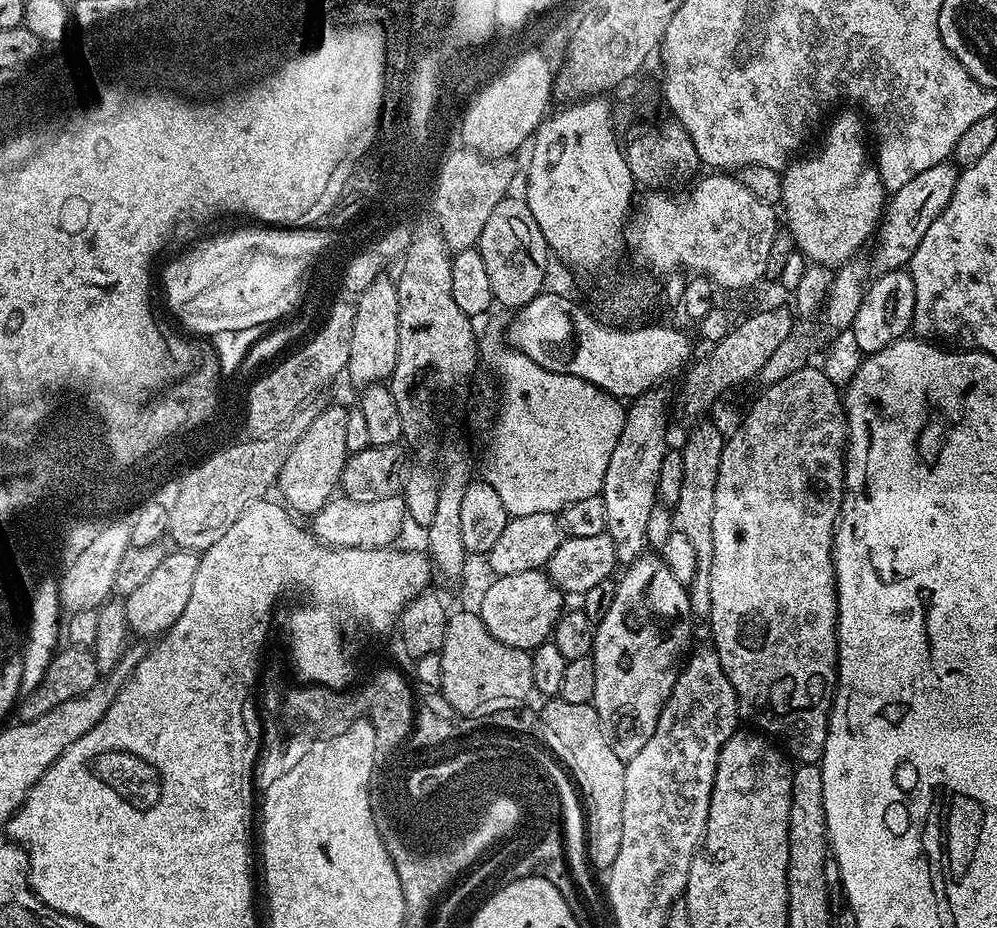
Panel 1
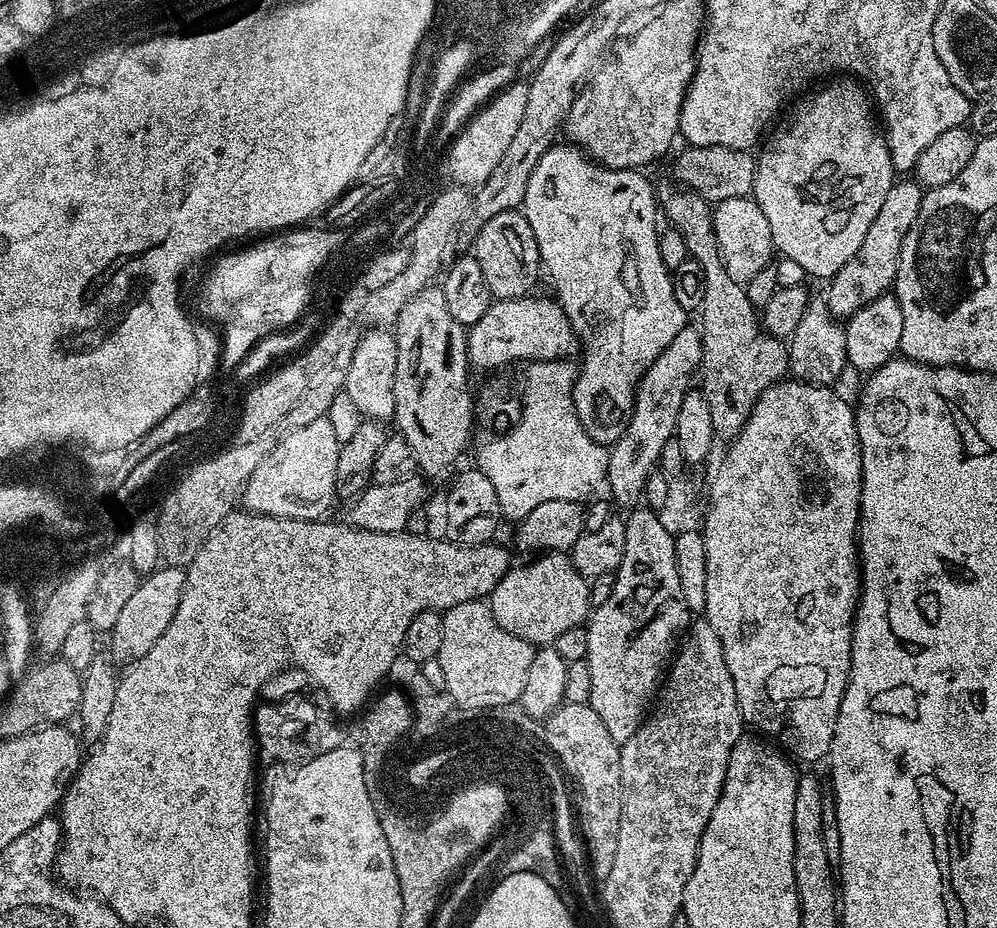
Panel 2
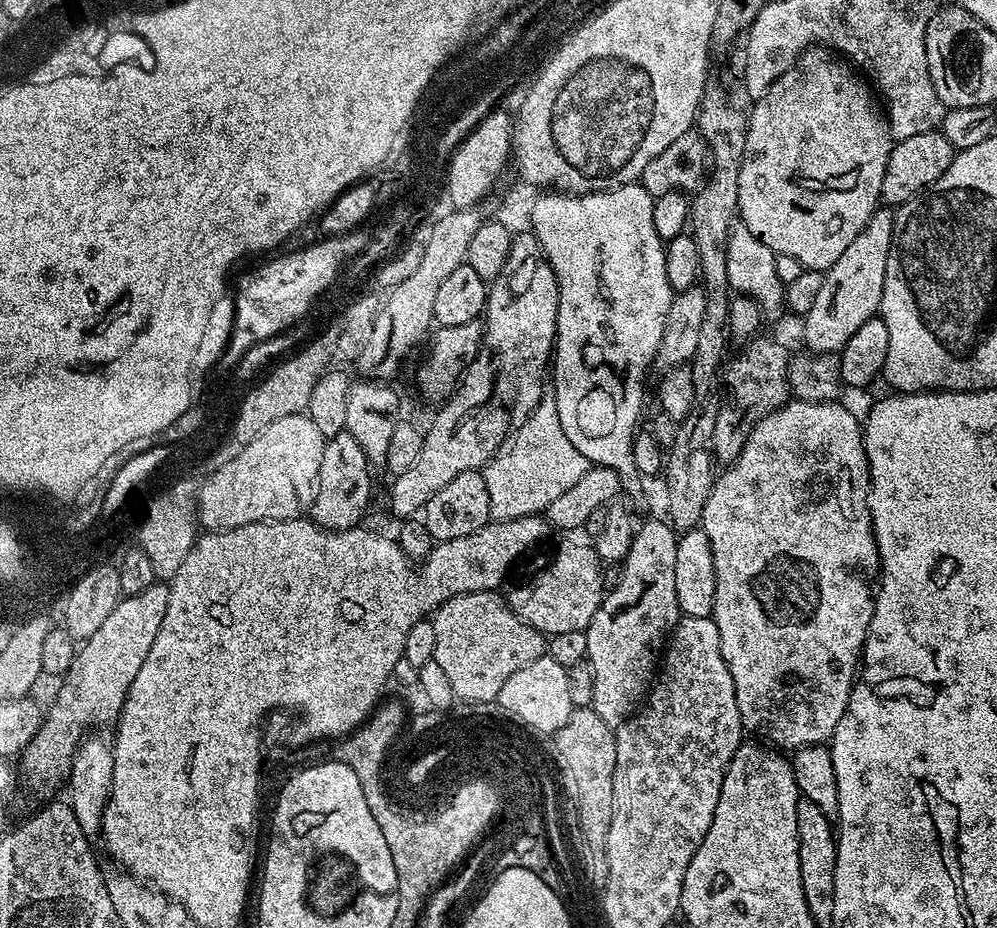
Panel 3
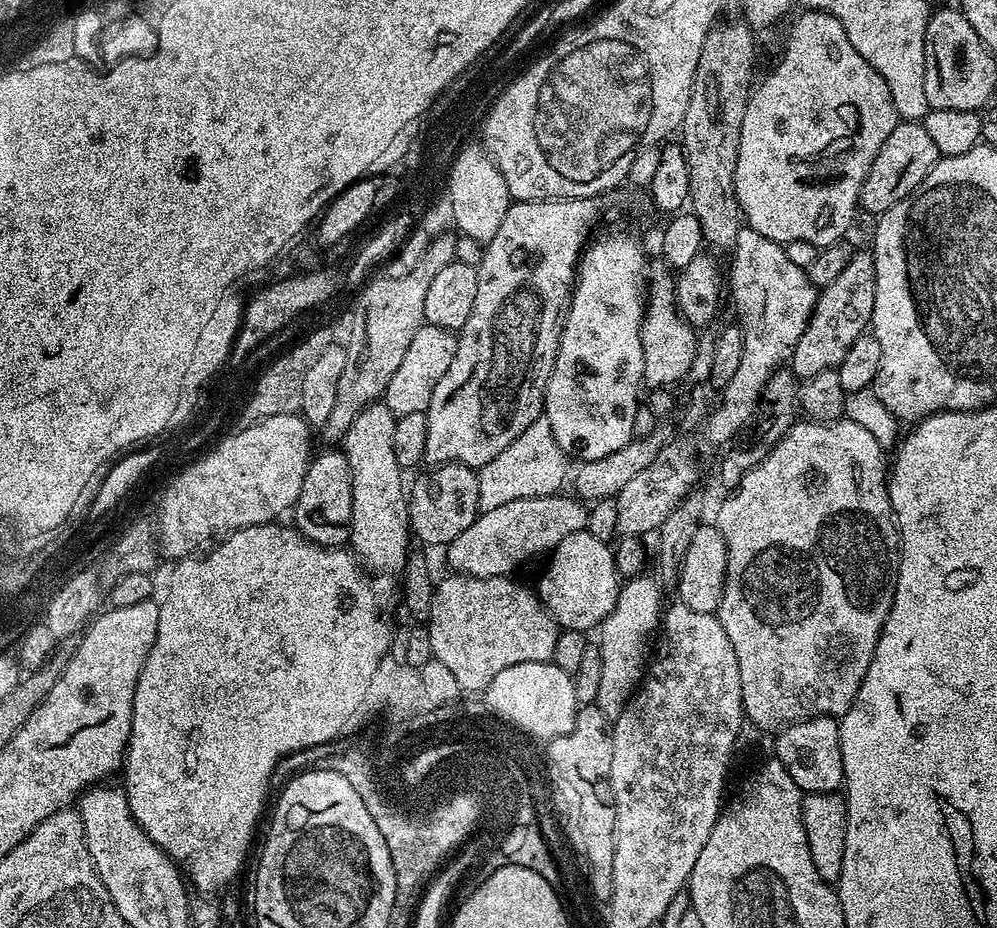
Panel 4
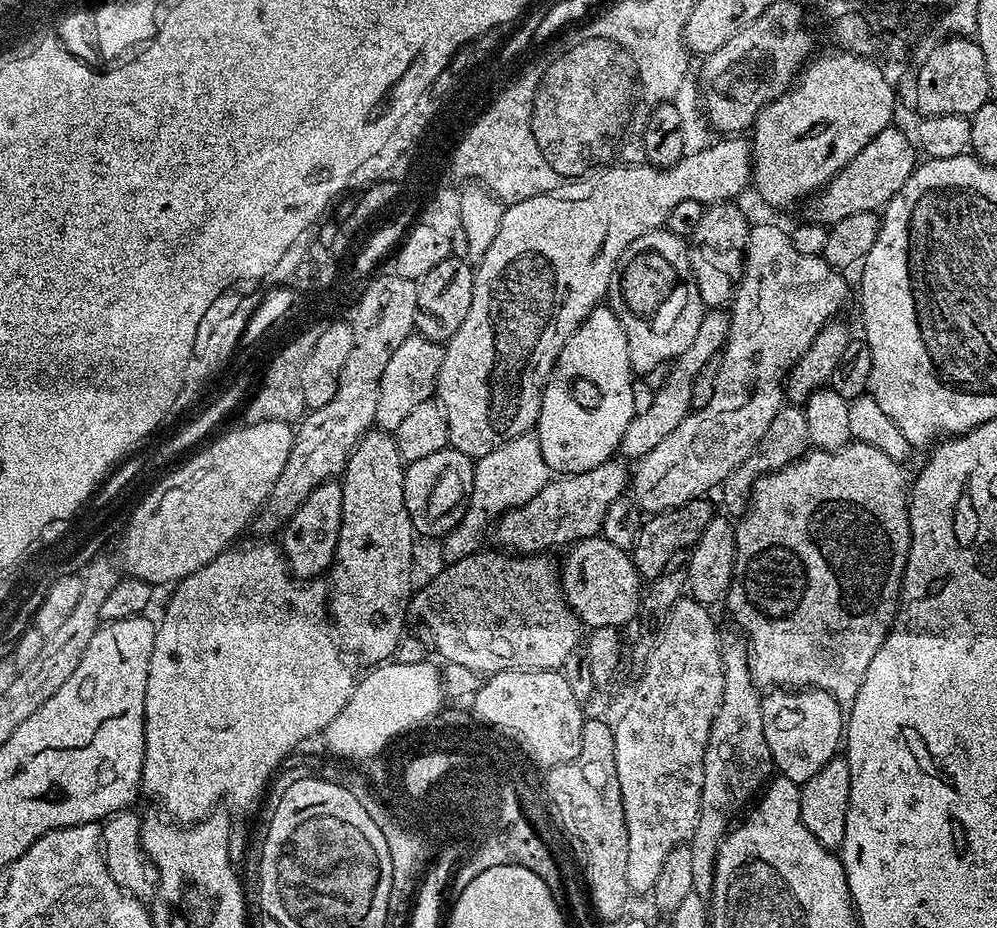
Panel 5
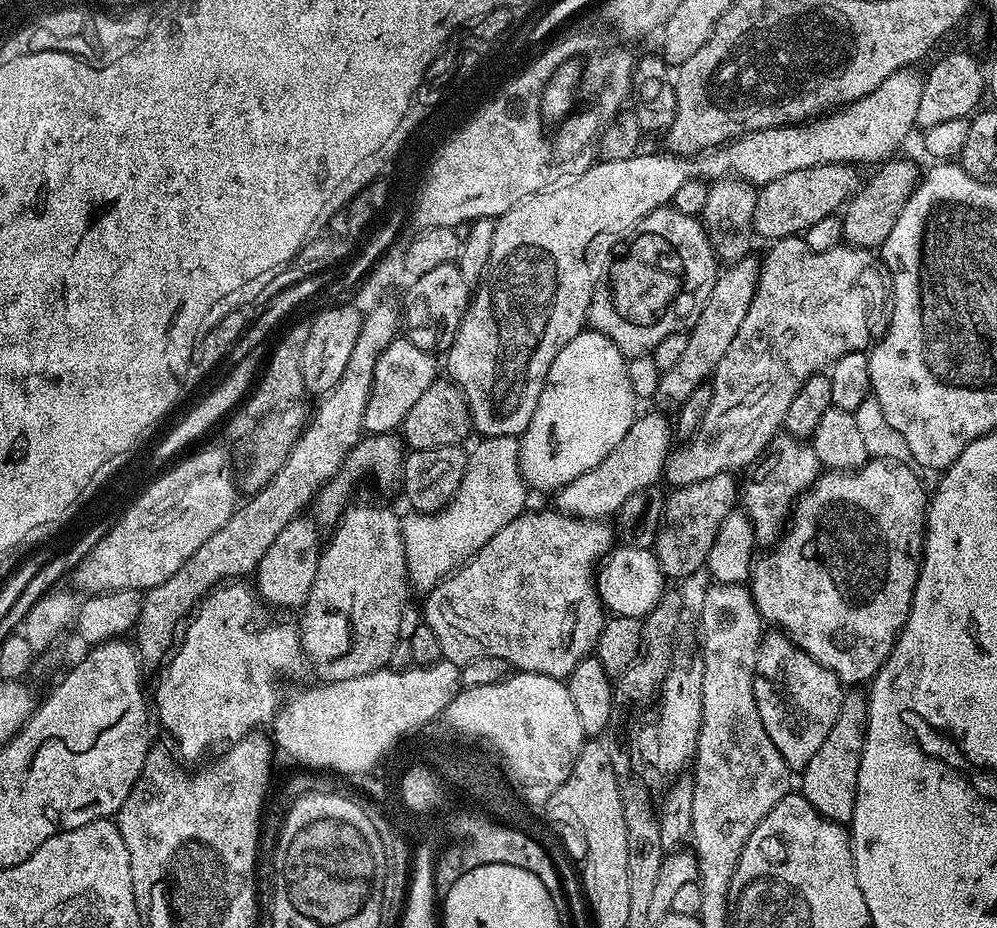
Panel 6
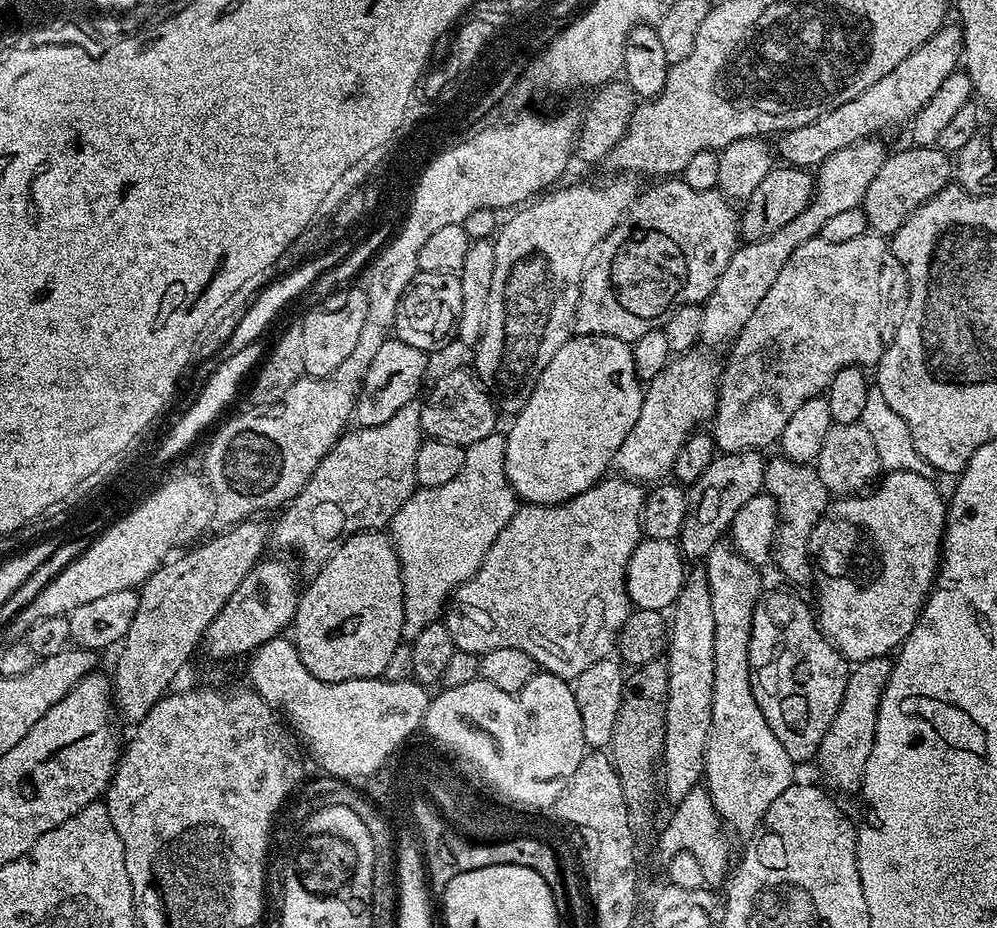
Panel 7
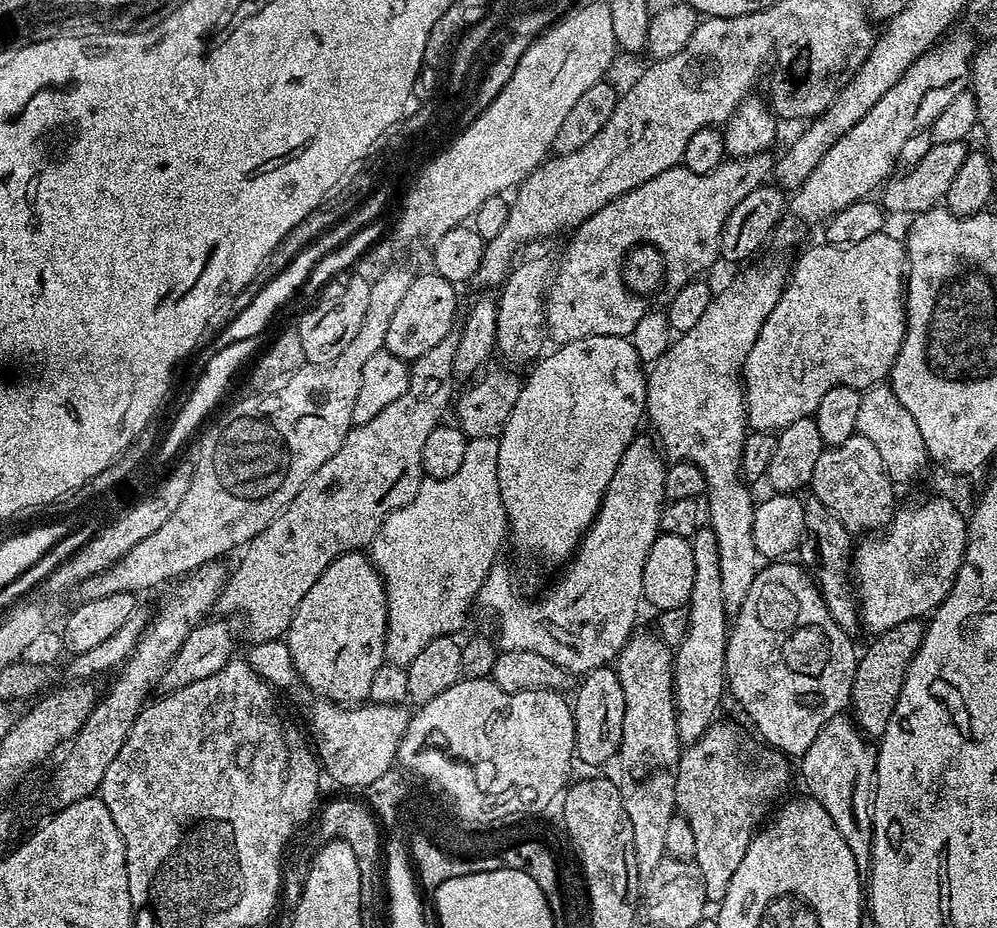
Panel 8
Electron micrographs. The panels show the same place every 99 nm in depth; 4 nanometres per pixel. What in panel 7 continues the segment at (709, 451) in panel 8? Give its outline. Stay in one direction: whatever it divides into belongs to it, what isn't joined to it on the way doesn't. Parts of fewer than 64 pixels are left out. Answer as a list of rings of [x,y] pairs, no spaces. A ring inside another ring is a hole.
[[[693,350],[669,359],[667,366],[654,379],[647,381],[638,422],[632,424],[630,434],[626,434],[626,442],[622,442],[622,446],[618,446],[616,451],[614,468],[619,475],[637,482],[645,482],[644,480],[656,482],[667,477],[671,473],[672,463],[678,452],[682,450],[684,441],[715,417],[722,364],[719,359],[716,361],[710,353],[700,351]],[[719,542],[713,546],[702,560],[702,567],[708,575],[710,607],[714,610],[714,698],[710,714],[710,734],[704,751],[702,784],[708,790],[710,802],[714,806],[716,815],[720,817],[723,827],[751,834],[759,828],[766,810],[770,810],[770,802],[774,802],[774,798],[778,798],[782,790],[786,790],[794,783],[794,776],[792,776],[794,762],[790,754],[786,754],[782,742],[774,738],[754,698],[750,682],[750,630],[756,603],[762,595],[760,572],[755,564],[740,556],[728,542]]]

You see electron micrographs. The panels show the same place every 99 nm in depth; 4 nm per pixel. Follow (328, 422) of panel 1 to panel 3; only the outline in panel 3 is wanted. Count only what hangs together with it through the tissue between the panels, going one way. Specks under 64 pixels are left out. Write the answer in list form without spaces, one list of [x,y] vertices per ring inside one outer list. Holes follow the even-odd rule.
[[[307,413],[278,418],[278,422],[270,422],[262,434],[254,437],[248,451],[239,459],[232,460],[224,470],[216,475],[216,479],[208,484],[205,492],[196,498],[196,514],[198,524],[204,530],[223,530],[237,528],[247,524],[257,524],[263,520],[299,519],[312,505],[318,489],[316,484],[322,462],[326,437],[322,434]]]

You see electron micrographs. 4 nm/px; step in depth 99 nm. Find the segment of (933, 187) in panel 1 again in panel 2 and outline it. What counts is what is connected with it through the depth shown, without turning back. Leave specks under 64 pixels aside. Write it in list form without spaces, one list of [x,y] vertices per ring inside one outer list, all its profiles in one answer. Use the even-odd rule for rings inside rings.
[[[900,178],[895,181],[874,217],[870,230],[866,230],[866,238],[862,246],[858,246],[858,254],[838,270],[838,274],[827,281],[826,299],[833,315],[837,318],[852,316],[862,306],[874,302],[874,298],[885,295],[895,285],[898,274],[898,258],[902,254],[902,242],[914,226],[918,218],[918,210],[924,201],[925,189],[915,179]]]

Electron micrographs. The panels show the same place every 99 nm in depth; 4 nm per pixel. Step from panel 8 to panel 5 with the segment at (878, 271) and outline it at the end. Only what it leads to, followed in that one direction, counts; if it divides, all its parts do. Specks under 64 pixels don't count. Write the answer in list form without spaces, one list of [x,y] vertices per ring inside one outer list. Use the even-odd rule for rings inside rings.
[[[756,223],[751,225],[748,234],[748,251],[744,253],[744,273],[740,279],[740,285],[736,287],[735,297],[730,304],[728,342],[724,345],[722,355],[719,357],[720,369],[718,370],[718,383],[714,385],[714,395],[710,397],[710,402],[706,402],[706,406],[689,412],[688,417],[682,422],[678,422],[677,428],[672,433],[666,434],[666,438],[662,438],[662,442],[658,442],[658,446],[654,446],[654,450],[650,450],[650,454],[641,456],[635,465],[634,475],[630,480],[630,492],[634,497],[636,507],[641,513],[653,514],[672,511],[686,503],[690,503],[691,500],[707,497],[709,495],[707,492],[711,488],[719,489],[726,477],[731,472],[736,471],[742,462],[746,462],[746,458],[750,458],[750,454],[760,444],[762,434],[766,434],[766,426],[770,426],[770,422],[774,422],[774,414],[778,414],[778,410],[785,407],[788,372],[802,358],[802,354],[806,354],[806,350],[810,350],[810,344],[814,342],[814,338],[818,338],[821,328],[825,324],[835,321],[839,317],[836,315],[843,310],[844,303],[848,300],[848,284],[844,281],[844,276],[843,271],[831,268],[819,256],[798,254],[798,250],[794,250],[792,245],[791,235],[787,231],[783,232],[778,225]]]

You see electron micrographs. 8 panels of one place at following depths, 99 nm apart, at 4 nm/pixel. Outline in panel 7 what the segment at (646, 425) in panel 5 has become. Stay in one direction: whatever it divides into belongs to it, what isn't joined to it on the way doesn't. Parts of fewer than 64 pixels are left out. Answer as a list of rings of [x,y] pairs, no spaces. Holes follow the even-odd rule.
[[[876,138],[860,140],[857,144],[830,154],[815,169],[814,195],[805,209],[792,222],[786,223],[780,230],[775,230],[774,234],[760,241],[741,243],[737,247],[726,270],[722,270],[722,278],[718,278],[718,286],[714,286],[714,290],[702,305],[704,313],[700,339],[705,345],[727,345],[735,340],[746,322],[750,322],[750,314],[758,310],[758,302],[766,298],[766,290],[774,286],[774,278],[778,278],[778,270],[786,266],[790,254],[794,254],[794,250],[806,241],[817,239],[822,226],[826,226],[826,218],[863,205],[866,186],[870,186],[870,182],[874,182],[874,174],[882,170],[886,155],[886,149],[878,141]]]

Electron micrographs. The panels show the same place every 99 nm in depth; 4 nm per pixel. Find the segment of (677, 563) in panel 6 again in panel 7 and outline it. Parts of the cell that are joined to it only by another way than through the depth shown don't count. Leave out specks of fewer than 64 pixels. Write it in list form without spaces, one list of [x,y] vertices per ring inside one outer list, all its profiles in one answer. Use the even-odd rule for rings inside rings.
[[[757,449],[717,455],[700,478],[689,485],[687,512],[678,537],[678,546],[687,559],[704,559],[709,550],[723,539],[722,534],[727,533],[738,510],[761,493],[766,470],[766,460],[762,456],[763,453]]]

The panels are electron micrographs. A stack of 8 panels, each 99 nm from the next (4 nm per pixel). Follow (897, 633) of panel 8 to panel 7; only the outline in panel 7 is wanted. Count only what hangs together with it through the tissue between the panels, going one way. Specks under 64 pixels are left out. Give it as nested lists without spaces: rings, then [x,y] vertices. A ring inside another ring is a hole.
[[[879,656],[863,660],[849,671],[838,714],[834,714],[834,722],[830,722],[828,733],[822,738],[814,757],[814,764],[820,767],[825,780],[823,783],[829,789],[837,788],[840,792],[856,793],[861,791],[866,762],[870,762],[870,750],[874,746],[878,710],[892,673],[892,666],[893,661],[888,656]]]

